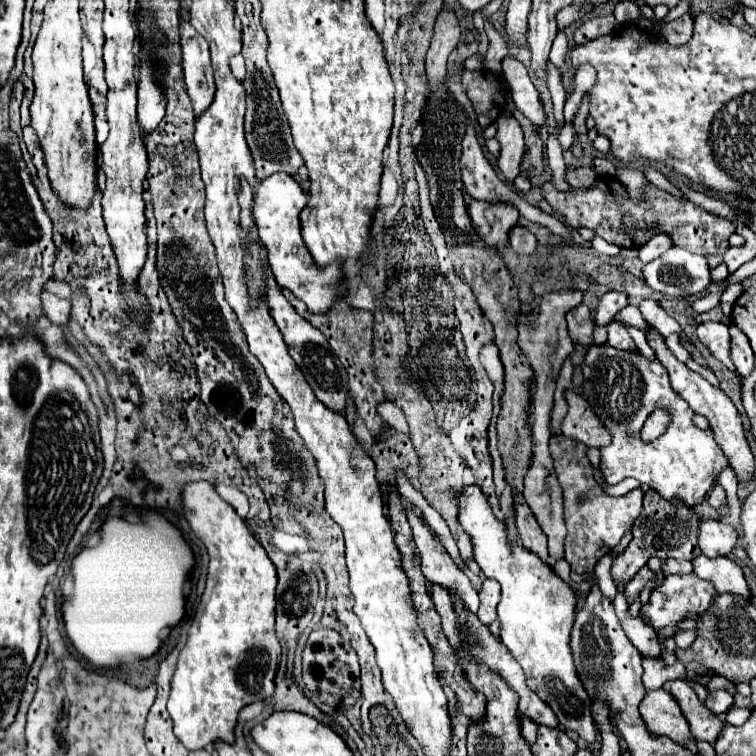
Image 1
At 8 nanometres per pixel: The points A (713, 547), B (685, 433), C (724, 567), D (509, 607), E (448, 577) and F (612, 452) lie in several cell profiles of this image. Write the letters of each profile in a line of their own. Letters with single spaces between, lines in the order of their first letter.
A
B F
C
D
E

